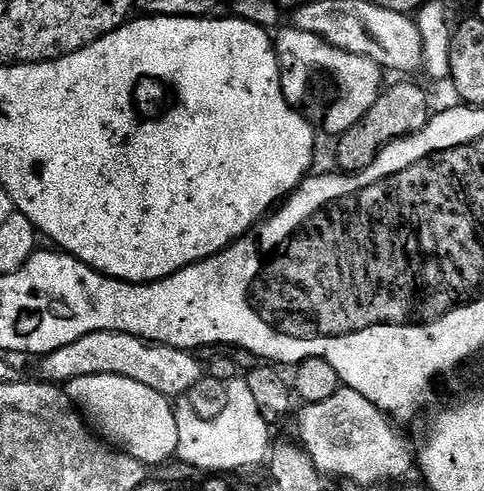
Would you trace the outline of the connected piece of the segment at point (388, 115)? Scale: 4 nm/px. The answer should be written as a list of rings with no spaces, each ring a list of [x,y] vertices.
[[[395,84],[384,87],[377,102],[369,106],[365,118],[349,130],[345,130],[334,141],[335,167],[340,173],[360,172],[369,167],[379,151],[387,144],[400,140],[402,136],[416,136],[427,125],[427,96],[415,84]]]

